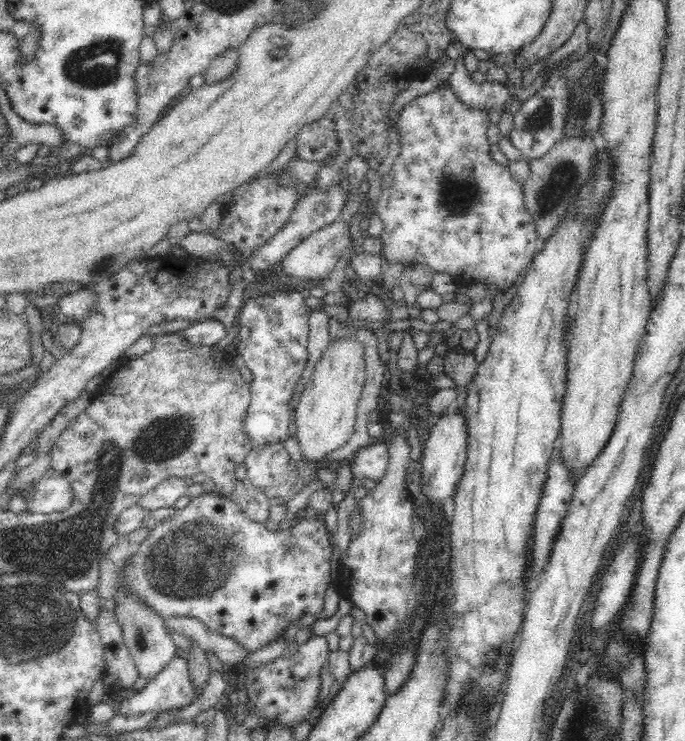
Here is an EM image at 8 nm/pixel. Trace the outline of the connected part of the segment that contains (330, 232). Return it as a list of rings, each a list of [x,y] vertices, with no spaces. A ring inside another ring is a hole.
[[[339,219],[309,234],[281,260],[282,270],[294,283],[323,279],[336,266],[336,263],[348,248],[350,241],[349,225]]]

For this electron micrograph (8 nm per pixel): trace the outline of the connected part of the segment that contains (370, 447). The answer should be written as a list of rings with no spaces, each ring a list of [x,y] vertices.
[[[384,440],[371,441],[359,448],[350,461],[354,478],[361,482],[370,479],[378,483],[387,472],[389,464],[389,448]]]

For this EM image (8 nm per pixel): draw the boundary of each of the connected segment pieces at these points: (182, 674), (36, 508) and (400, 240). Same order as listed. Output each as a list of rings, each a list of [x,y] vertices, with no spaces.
[[[176,655],[141,691],[128,694],[117,714],[136,716],[188,706],[198,699],[190,680],[187,659]]]
[[[48,468],[46,474],[39,478],[33,494],[28,497],[27,508],[33,513],[50,514],[64,512],[74,496],[72,486],[64,476]]]
[[[450,86],[438,87],[408,102],[398,114],[398,120],[395,120],[395,126],[400,134],[400,154],[392,164],[388,174],[382,176],[381,193],[378,202],[375,204],[376,214],[380,217],[383,224],[383,230],[379,235],[383,244],[381,256],[386,258],[387,264],[403,264],[407,267],[412,263],[426,264],[435,273],[443,272],[452,275],[454,278],[462,278],[464,282],[472,284],[483,283],[486,285],[496,284],[499,290],[507,289],[516,282],[518,275],[523,274],[534,258],[539,249],[537,232],[534,219],[526,208],[523,199],[523,185],[512,178],[510,169],[496,163],[490,154],[490,144],[486,136],[488,125],[490,124],[488,111],[470,108],[459,101],[456,93]]]

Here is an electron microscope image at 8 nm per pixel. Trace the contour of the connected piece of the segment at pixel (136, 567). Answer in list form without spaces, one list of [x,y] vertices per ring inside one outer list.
[[[203,493],[201,496],[192,497],[189,504],[176,509],[167,519],[158,522],[157,527],[149,530],[148,536],[138,544],[138,552],[128,556],[128,562],[124,563],[126,576],[124,576],[124,587],[126,591],[134,593],[138,599],[142,599],[146,606],[156,611],[159,616],[166,620],[172,616],[192,616],[200,620],[209,630],[215,633],[227,636],[241,644],[249,652],[260,650],[262,646],[276,643],[276,638],[283,634],[290,622],[299,618],[302,613],[318,615],[323,608],[324,592],[328,585],[334,582],[336,571],[330,568],[330,557],[332,554],[332,545],[328,541],[328,531],[326,525],[322,523],[315,513],[309,513],[304,518],[293,522],[293,526],[288,529],[279,529],[270,531],[264,527],[264,523],[254,522],[244,516],[242,509],[229,498],[222,497],[216,493]]]

